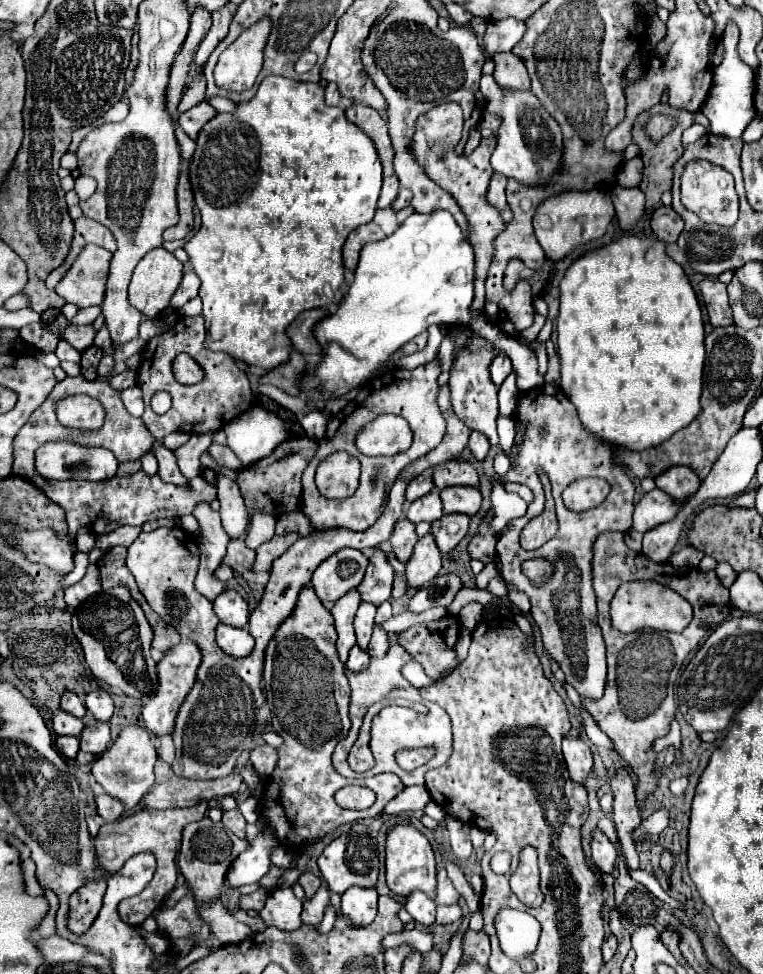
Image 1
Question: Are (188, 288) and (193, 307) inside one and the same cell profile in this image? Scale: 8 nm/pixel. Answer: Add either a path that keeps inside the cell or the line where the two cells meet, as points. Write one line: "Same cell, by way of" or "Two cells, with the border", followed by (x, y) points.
Two cells, with the border (177, 310), (182, 308), (185, 304), (187, 304), (190, 300), (196, 298), (198, 295)

